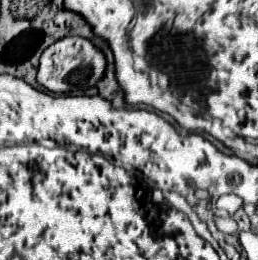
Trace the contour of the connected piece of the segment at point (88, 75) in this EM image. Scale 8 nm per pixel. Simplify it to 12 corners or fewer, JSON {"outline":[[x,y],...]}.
{"outline":[[83,37],[41,55],[37,81],[53,93],[95,87],[105,55]]}

